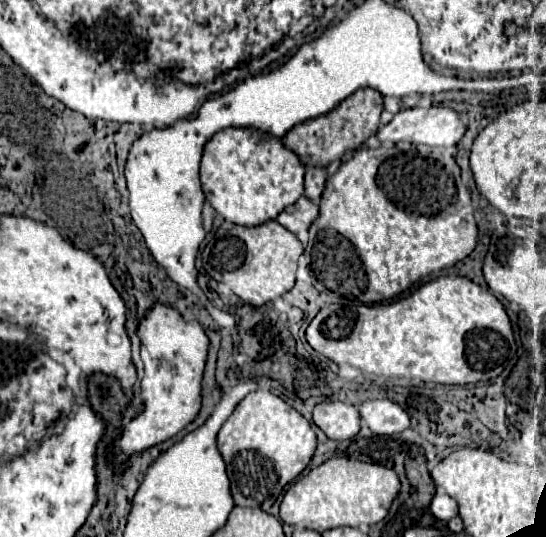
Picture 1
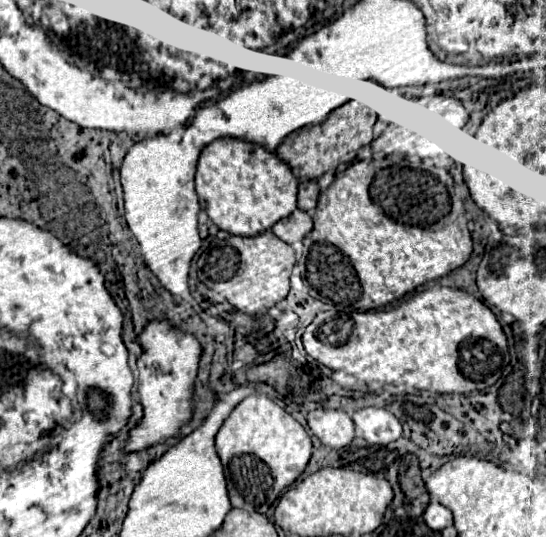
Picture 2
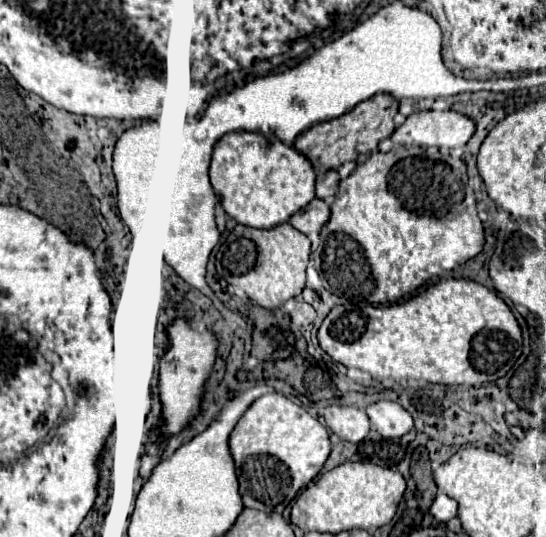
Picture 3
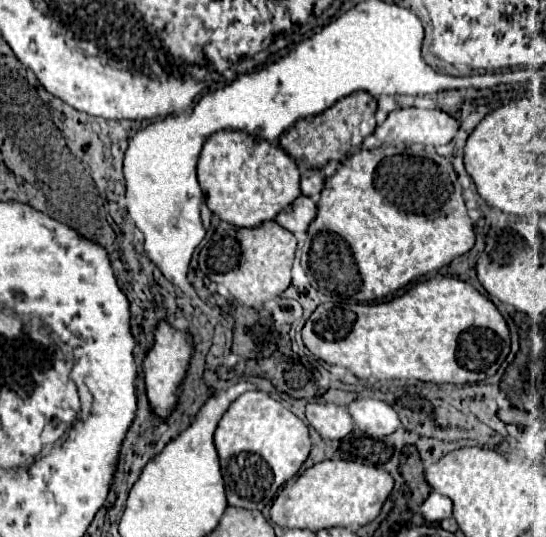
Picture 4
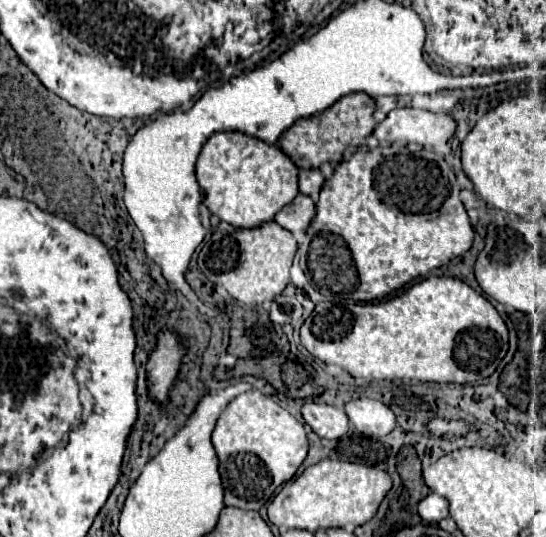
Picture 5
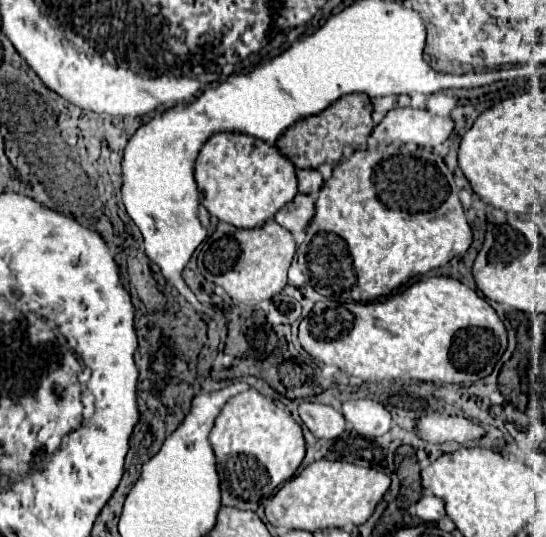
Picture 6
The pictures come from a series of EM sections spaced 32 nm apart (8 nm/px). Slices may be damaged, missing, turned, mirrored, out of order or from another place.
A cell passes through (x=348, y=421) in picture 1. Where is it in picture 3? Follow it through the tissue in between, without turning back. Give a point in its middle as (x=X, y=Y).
(x=351, y=424)

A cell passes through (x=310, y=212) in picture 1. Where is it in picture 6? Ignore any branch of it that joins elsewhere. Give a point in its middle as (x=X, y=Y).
(x=295, y=217)

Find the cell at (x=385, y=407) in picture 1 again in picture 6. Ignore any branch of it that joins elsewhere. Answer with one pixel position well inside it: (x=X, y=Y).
(x=369, y=418)

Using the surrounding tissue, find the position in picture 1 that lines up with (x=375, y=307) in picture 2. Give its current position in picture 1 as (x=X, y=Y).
(x=379, y=299)

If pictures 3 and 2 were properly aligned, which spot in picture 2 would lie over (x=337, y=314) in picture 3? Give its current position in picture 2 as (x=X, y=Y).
(x=321, y=319)

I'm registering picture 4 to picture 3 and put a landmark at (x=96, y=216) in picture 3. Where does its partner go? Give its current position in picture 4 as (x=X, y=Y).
(x=105, y=217)

